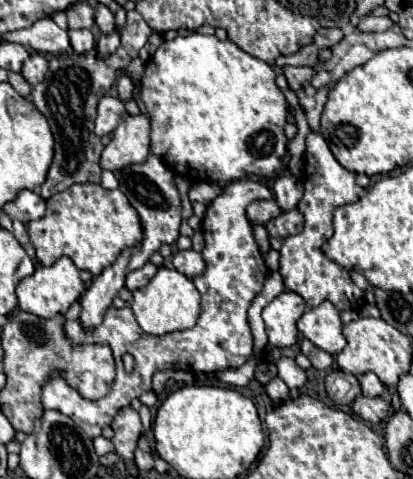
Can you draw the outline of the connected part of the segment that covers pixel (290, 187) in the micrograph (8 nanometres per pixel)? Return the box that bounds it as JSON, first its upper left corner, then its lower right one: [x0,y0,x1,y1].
[272,175,304,211]

